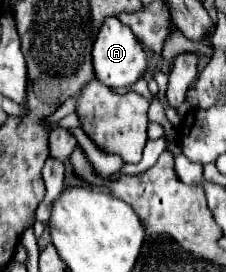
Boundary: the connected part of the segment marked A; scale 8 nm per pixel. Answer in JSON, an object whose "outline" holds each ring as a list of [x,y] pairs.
{"outline":[[[108,16],[96,36],[96,42],[92,46],[92,66],[94,76],[98,82],[104,82],[108,88],[122,88],[128,84],[134,84],[146,70],[146,52],[142,44],[136,40],[132,30],[124,26],[116,16]]]}

